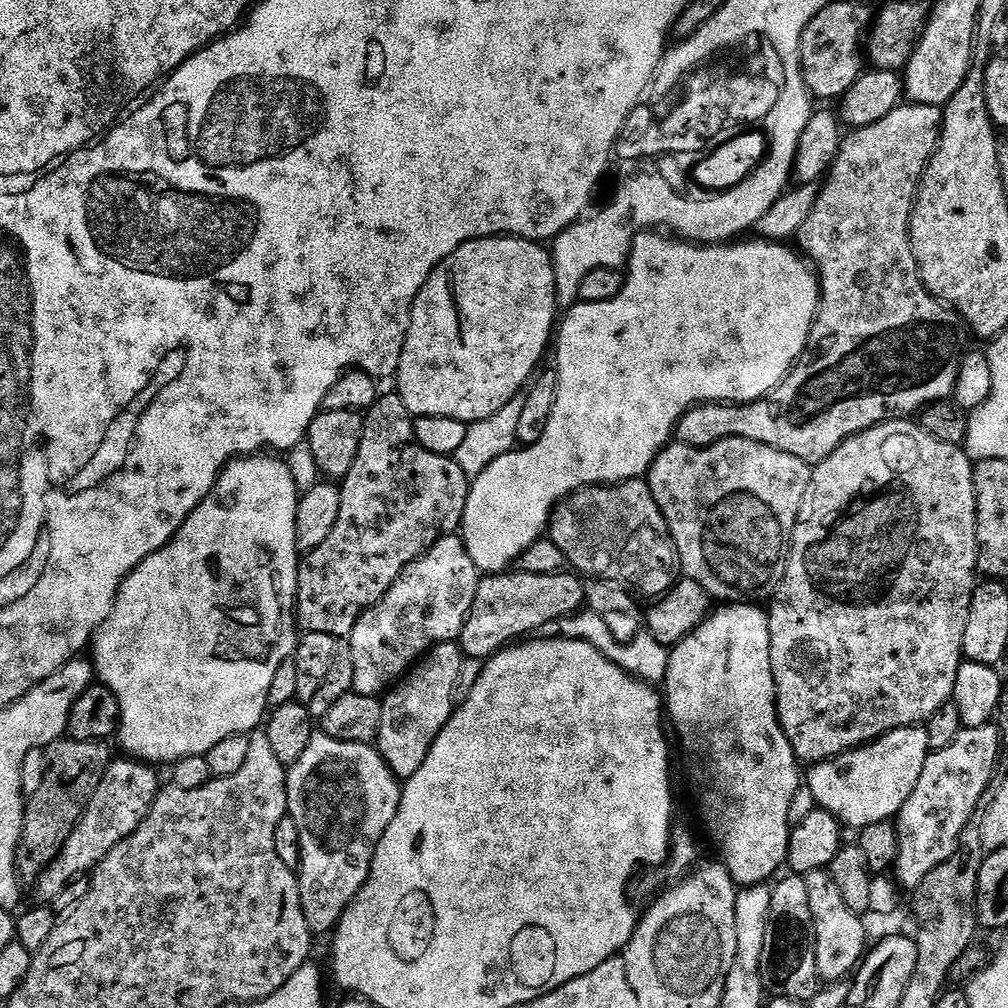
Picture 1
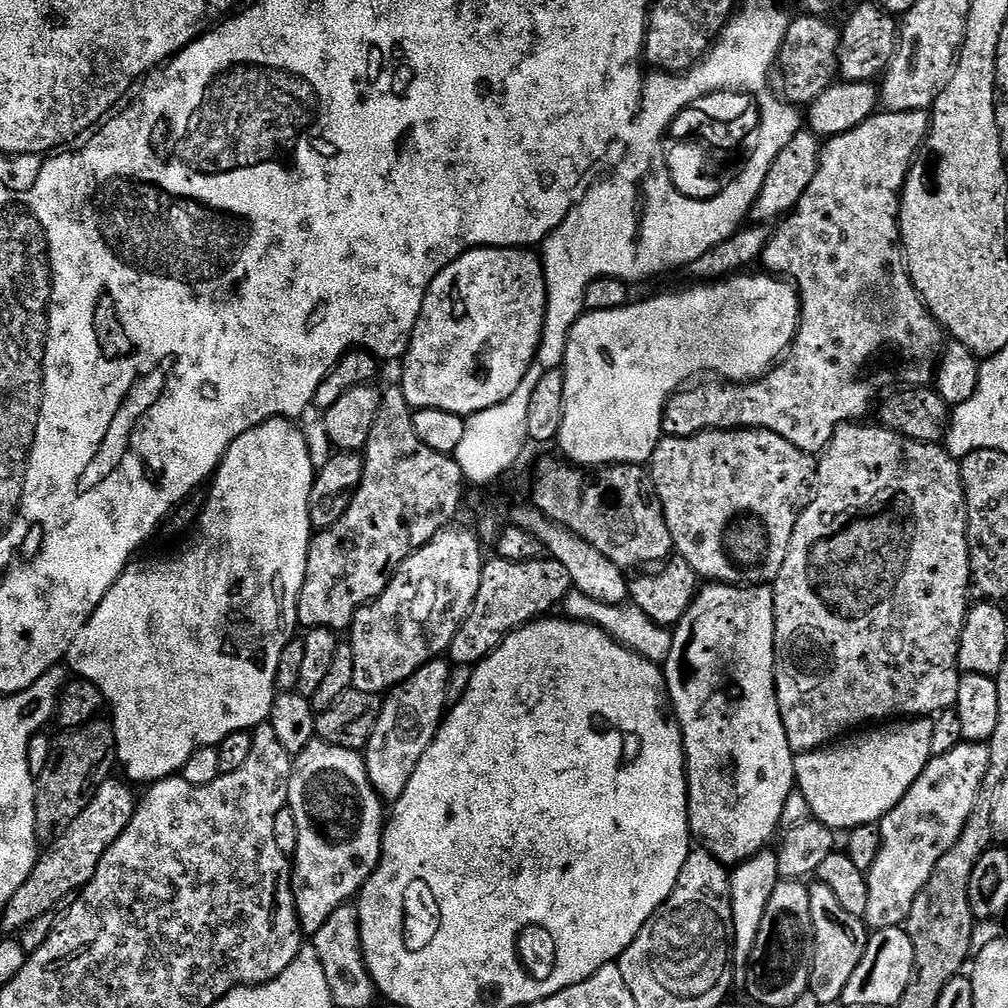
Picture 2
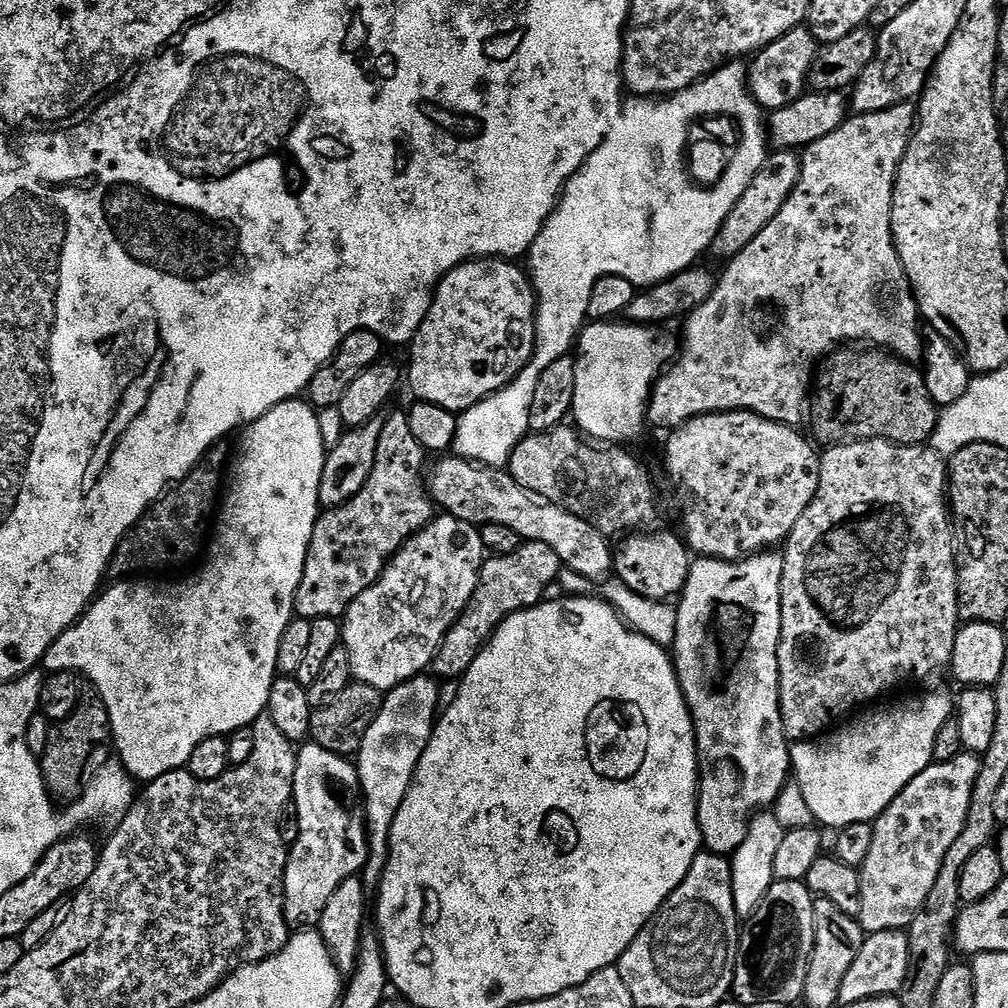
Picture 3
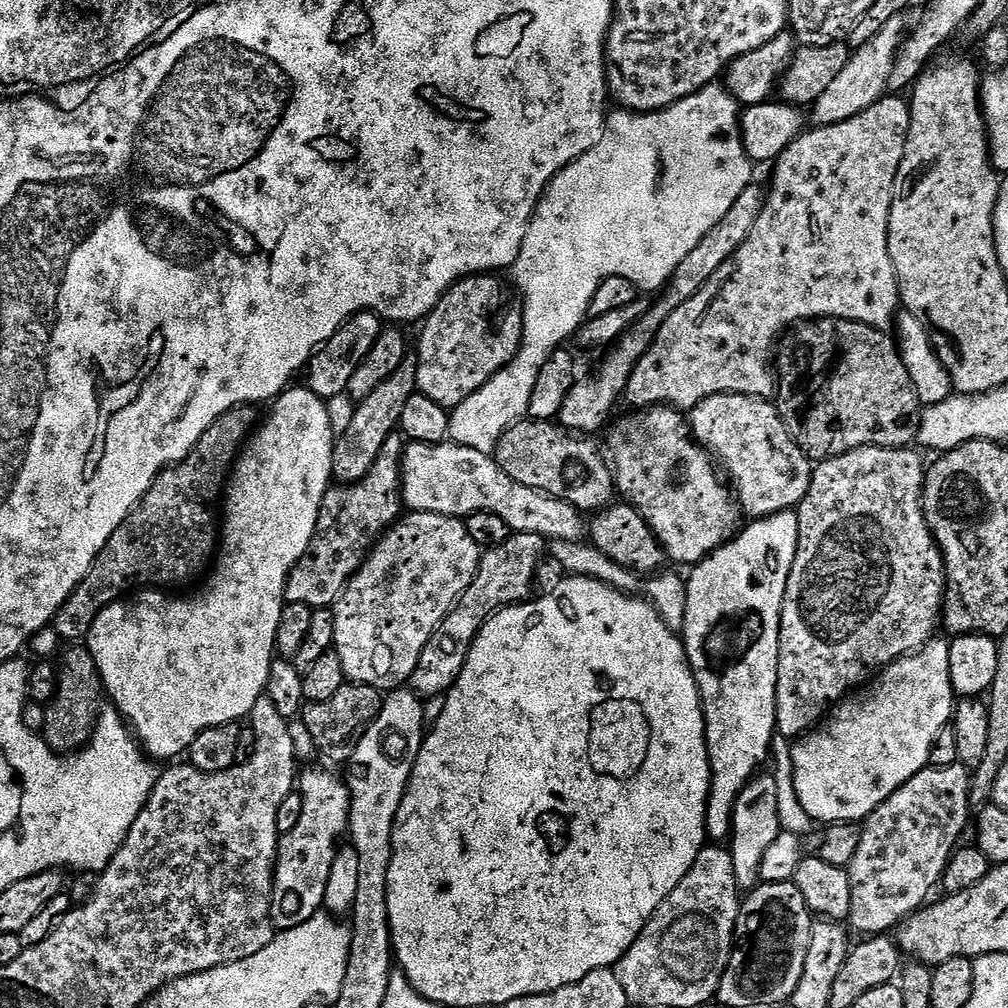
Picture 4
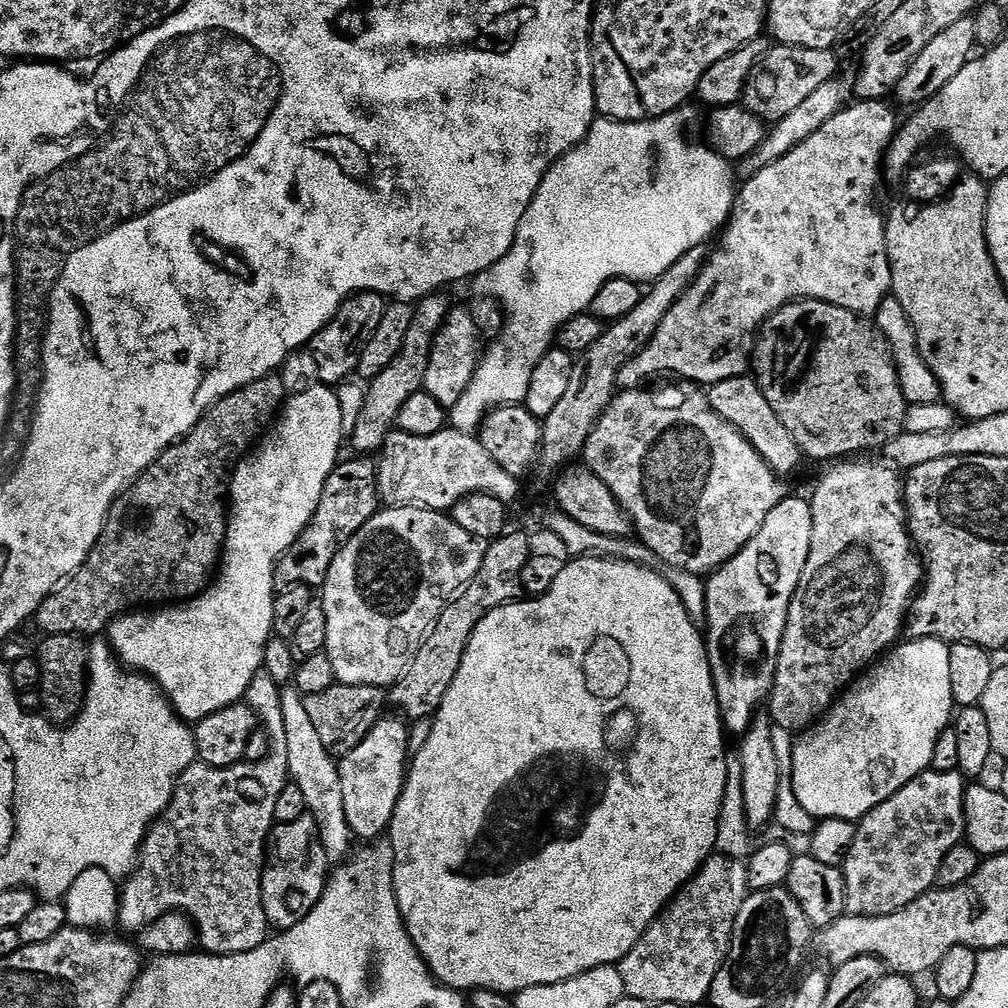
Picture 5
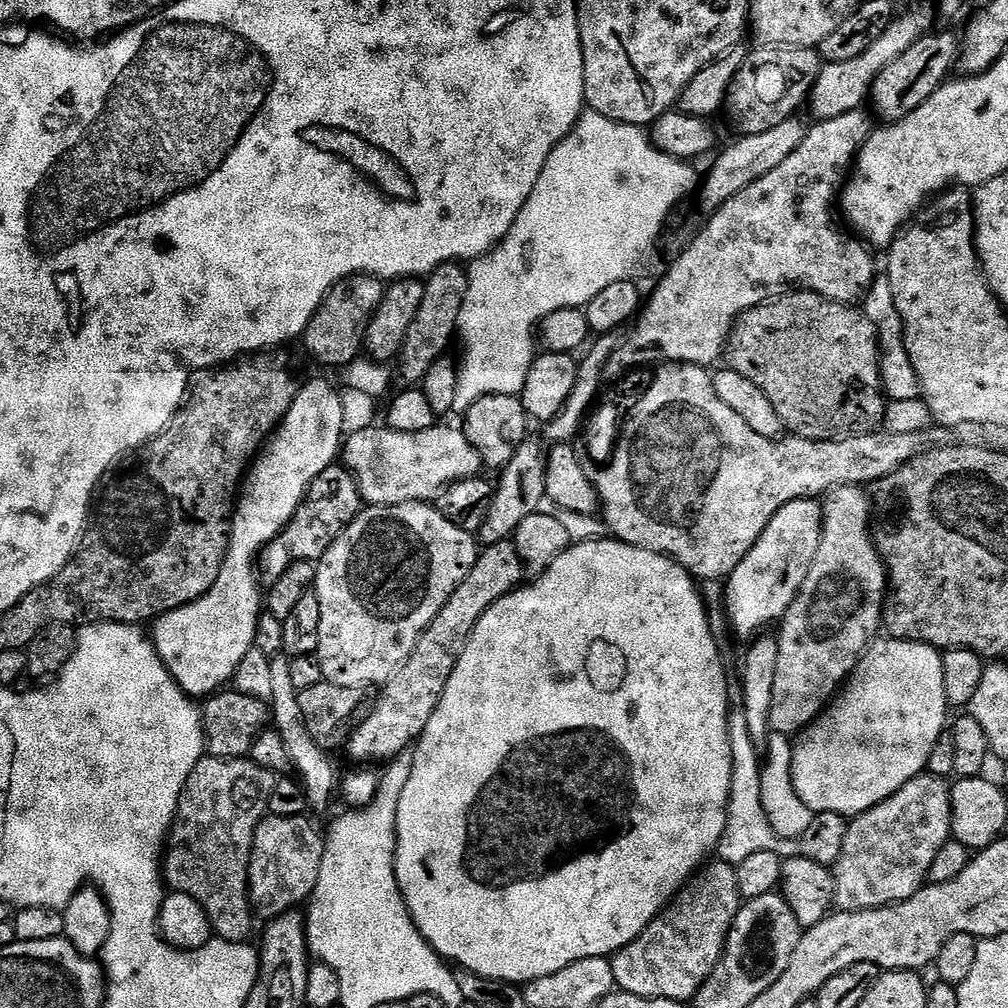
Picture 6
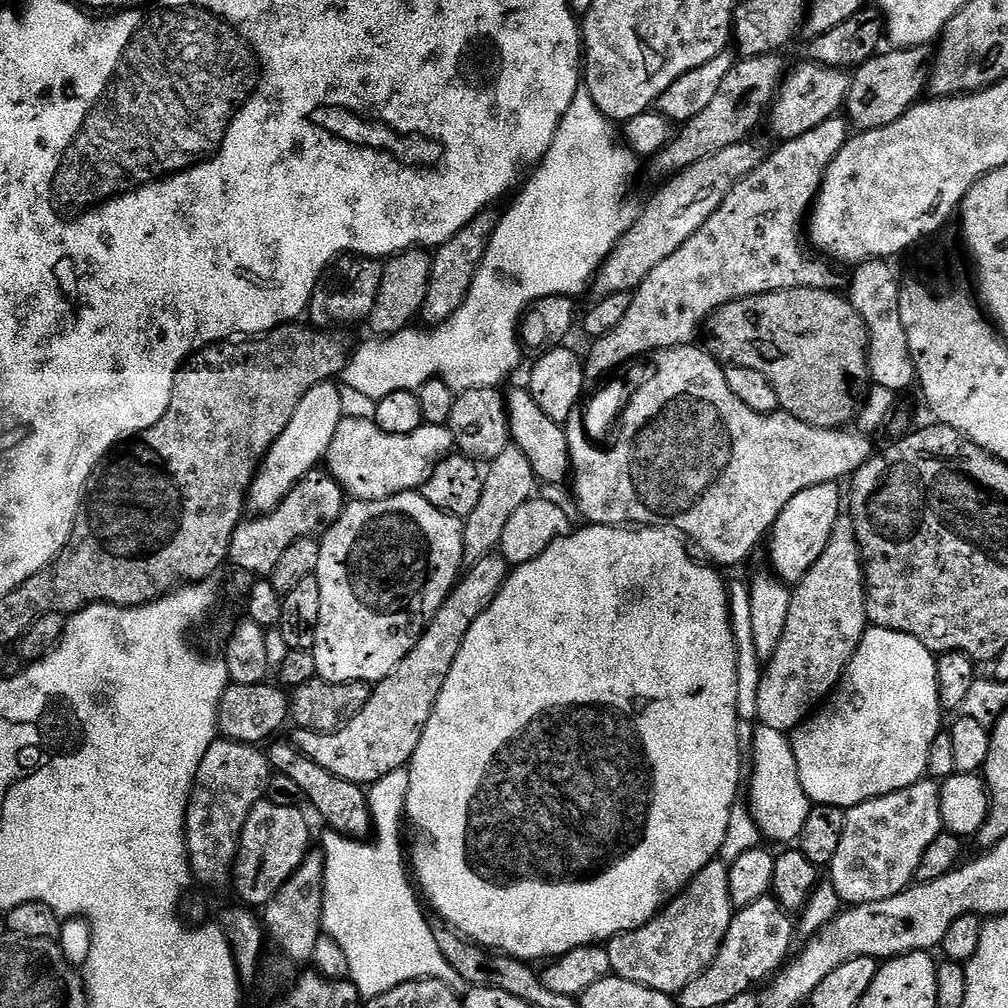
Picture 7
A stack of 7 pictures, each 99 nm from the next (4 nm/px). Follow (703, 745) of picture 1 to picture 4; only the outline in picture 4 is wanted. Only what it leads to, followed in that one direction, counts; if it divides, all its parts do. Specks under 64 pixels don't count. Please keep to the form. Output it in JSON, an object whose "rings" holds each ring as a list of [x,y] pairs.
{"rings":[[[789,510],[779,512],[773,516],[756,518],[751,521],[748,529],[732,537],[727,544],[723,544],[718,550],[711,552],[705,560],[700,561],[691,569],[692,577],[687,577],[688,593],[686,594],[686,618],[682,629],[684,649],[688,655],[688,664],[696,679],[696,685],[700,691],[700,701],[704,707],[704,725],[706,726],[706,742],[708,743],[708,757],[710,758],[710,770],[712,781],[710,782],[710,794],[708,795],[708,809],[706,810],[707,839],[712,842],[724,842],[729,839],[732,830],[732,811],[736,805],[738,794],[748,785],[749,780],[761,771],[760,763],[767,761],[770,756],[772,737],[776,731],[776,687],[778,686],[778,642],[780,641],[780,615],[784,605],[786,594],[786,582],[790,578],[790,570],[794,566],[794,558],[798,554],[798,518],[796,512]]]}

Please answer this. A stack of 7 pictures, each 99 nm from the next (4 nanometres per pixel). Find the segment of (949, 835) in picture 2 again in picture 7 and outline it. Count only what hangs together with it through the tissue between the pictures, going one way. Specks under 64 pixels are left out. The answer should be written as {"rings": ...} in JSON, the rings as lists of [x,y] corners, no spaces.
{"rings":[[[931,778],[920,780],[897,792],[875,796],[847,809],[842,843],[830,865],[830,883],[845,905],[882,902],[911,888],[926,849],[944,831],[940,784]]]}

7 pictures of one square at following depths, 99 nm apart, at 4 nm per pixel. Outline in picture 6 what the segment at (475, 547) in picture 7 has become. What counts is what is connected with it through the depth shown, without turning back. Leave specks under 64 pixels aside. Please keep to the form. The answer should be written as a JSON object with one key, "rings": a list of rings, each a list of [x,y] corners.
{"rings":[[[529,438],[522,442],[522,446],[518,446],[514,458],[510,458],[510,462],[499,469],[500,484],[498,480],[492,494],[490,510],[478,531],[478,540],[481,545],[487,546],[494,542],[512,540],[519,523],[540,511],[541,504],[546,500],[547,465],[545,445],[540,445],[535,438]]]}

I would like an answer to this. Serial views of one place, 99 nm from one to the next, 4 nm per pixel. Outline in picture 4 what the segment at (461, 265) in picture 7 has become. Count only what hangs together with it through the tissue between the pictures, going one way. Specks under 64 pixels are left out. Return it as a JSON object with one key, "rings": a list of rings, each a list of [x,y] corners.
{"rings":[[[409,358],[402,362],[402,366],[398,366],[398,370],[394,370],[394,374],[390,374],[390,378],[386,378],[386,382],[380,383],[369,397],[357,403],[350,427],[341,436],[335,437],[332,445],[332,478],[337,485],[356,484],[370,474],[370,466],[374,466],[382,446],[386,446],[386,438],[399,429],[406,402],[410,402],[417,392],[416,360]]]}

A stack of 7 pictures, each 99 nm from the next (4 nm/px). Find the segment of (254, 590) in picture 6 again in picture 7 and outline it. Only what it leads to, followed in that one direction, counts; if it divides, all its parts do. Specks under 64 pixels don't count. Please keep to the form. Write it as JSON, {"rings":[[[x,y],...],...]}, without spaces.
{"rings":[[[332,382],[314,386],[314,390],[310,390],[310,394],[302,398],[302,402],[298,402],[298,410],[294,410],[290,426],[282,430],[278,442],[274,442],[264,455],[264,461],[260,463],[256,477],[248,488],[247,507],[253,513],[263,514],[281,504],[292,487],[309,475],[317,467],[315,464],[319,460],[321,463],[327,457],[334,442],[334,430],[338,430],[344,417],[340,388]]]}

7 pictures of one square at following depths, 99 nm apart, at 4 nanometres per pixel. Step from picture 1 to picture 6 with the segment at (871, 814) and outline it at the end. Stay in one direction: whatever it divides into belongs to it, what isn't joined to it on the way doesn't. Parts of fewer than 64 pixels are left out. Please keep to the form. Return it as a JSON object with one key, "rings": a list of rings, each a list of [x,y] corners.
{"rings":[[[880,638],[868,647],[867,652],[858,662],[858,666],[852,671],[852,675],[844,681],[840,691],[836,693],[832,703],[817,716],[812,724],[800,731],[792,745],[794,788],[798,790],[798,798],[802,798],[802,802],[806,802],[808,808],[813,810],[849,810],[848,808],[863,810],[873,808],[875,804],[880,804],[886,798],[893,796],[898,789],[906,786],[906,782],[910,782],[927,769],[930,750],[934,750],[934,742],[938,742],[938,738],[946,731],[946,725],[950,720],[950,715],[948,716],[950,705],[946,698],[946,686],[942,682],[943,661],[944,657],[937,649],[931,648],[928,644],[919,644],[909,640]]]}

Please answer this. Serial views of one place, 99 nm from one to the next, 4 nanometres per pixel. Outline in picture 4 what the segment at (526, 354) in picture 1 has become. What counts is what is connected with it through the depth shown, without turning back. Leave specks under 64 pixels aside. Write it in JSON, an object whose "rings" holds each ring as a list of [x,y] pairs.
{"rings":[[[496,274],[465,276],[445,292],[435,310],[423,321],[420,349],[414,352],[416,387],[419,395],[438,402],[438,406],[449,410],[457,408],[470,398],[470,394],[486,386],[486,382],[490,382],[490,378],[494,378],[494,374],[498,374],[498,370],[502,370],[518,354],[524,333],[524,309],[521,301],[504,289],[498,277]]]}

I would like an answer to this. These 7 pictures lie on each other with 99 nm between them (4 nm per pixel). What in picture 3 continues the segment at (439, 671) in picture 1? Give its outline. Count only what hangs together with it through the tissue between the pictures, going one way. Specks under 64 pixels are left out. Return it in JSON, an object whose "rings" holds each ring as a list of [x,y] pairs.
{"rings":[[[421,674],[387,693],[383,706],[378,710],[378,718],[374,718],[370,730],[366,730],[366,738],[362,738],[362,746],[355,757],[356,772],[360,775],[360,794],[364,801],[364,822],[368,826],[368,857],[362,879],[364,887],[369,890],[380,887],[388,861],[390,826],[394,826],[394,818],[398,818],[398,806],[402,806],[410,790],[418,762],[436,726],[438,709],[442,704],[439,688],[440,684],[431,675]]]}

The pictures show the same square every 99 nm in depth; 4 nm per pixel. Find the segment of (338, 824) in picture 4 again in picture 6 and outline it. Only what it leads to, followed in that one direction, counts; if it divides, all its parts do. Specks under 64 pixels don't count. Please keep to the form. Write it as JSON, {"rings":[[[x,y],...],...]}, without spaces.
{"rings":[[[269,814],[261,820],[254,834],[248,871],[248,894],[257,917],[281,916],[311,901],[312,891],[318,886],[318,874],[322,870],[325,837],[316,833],[315,826],[308,819],[307,815]]]}

